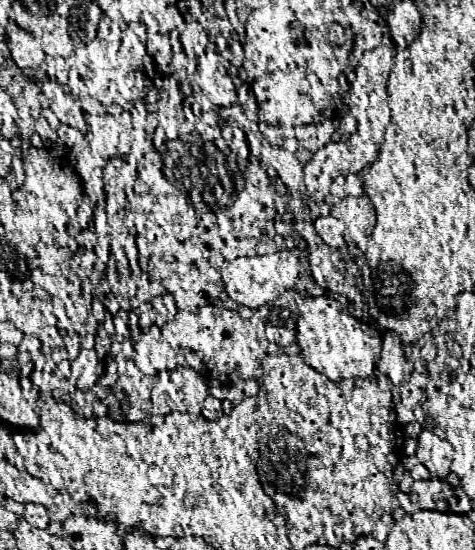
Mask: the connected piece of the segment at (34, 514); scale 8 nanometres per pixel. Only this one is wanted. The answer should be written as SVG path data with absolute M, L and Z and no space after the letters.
M25 503L23 505L23 519L33 525L33 527L41 527L45 529L49 525L49 509L45 505L39 503Z

